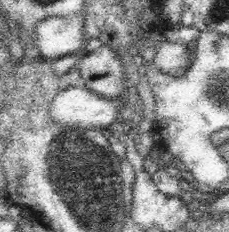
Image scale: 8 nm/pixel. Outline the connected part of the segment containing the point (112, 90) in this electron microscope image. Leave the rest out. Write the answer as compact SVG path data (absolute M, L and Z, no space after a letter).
M101 45L93 53L83 53L77 65L77 69L83 75L81 83L99 97L105 97L109 101L119 101L121 91L127 89L123 77L125 65L121 65L121 59L123 57L107 45Z

